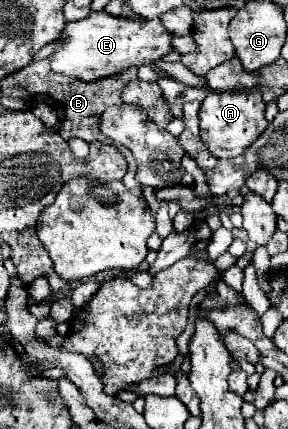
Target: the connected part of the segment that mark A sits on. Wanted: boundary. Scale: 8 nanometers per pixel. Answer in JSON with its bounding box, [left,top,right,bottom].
[200,90,268,158]

